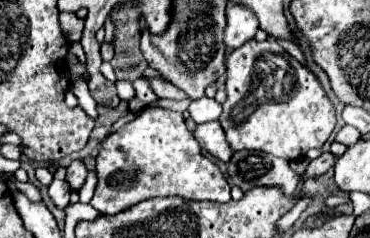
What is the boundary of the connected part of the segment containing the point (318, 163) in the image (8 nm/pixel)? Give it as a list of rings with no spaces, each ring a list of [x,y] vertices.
[[[326,151],[326,153],[322,153],[318,159],[310,161],[304,179],[308,179],[308,177],[316,177],[316,175],[324,175],[332,165],[334,165],[334,155]]]

